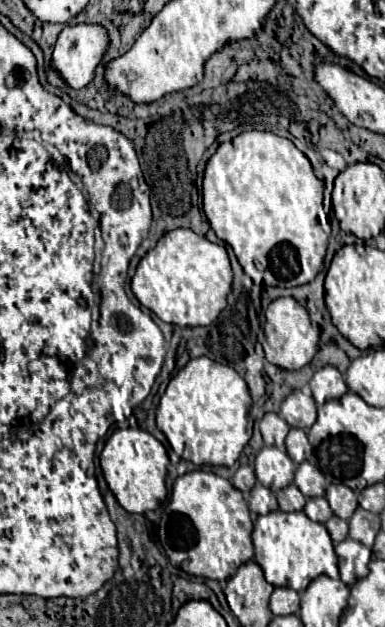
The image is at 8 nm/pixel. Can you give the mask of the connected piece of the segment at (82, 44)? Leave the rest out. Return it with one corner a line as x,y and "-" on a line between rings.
89,23
67,25
57,39
57,47
53,49
53,67
73,89
81,89
93,81
95,69
101,63
101,57
107,53
107,49
109,49
109,35
103,25
89,25

